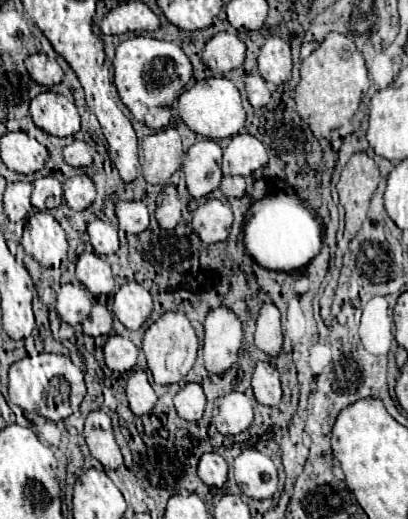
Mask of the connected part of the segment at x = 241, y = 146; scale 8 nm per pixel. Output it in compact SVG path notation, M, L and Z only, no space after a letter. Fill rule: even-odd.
M239 133L231 137L231 143L223 149L223 175L247 177L265 167L267 159L267 149L257 137Z

